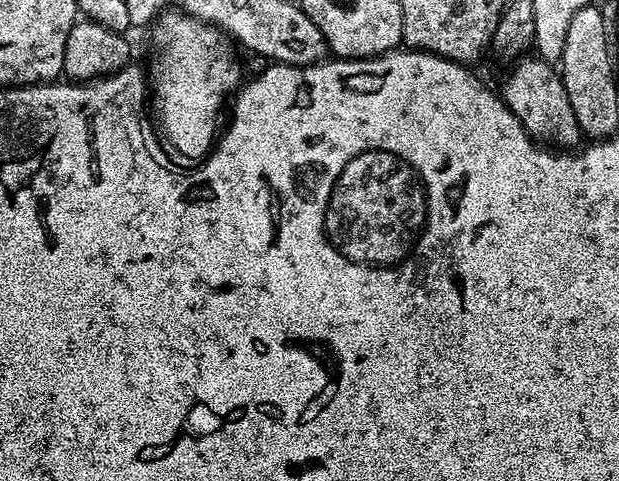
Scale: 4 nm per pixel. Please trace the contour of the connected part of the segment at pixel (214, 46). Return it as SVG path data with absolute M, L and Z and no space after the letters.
M170 11L160 12L150 28L152 57L146 63L150 108L159 135L166 141L167 147L173 153L176 151L200 162L213 151L216 123L220 120L224 103L225 108L229 103L228 95L241 87L240 64L236 61L237 49L233 41L220 29L186 12Z

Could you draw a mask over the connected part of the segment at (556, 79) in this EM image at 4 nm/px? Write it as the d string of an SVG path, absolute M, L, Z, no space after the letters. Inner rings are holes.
M536 54L521 56L509 68L512 69L504 80L502 99L514 114L514 118L522 122L522 126L533 140L560 150L575 149L575 144L582 140L582 133L578 118L574 118L574 106L570 106L570 98L566 98L566 86L559 71L549 61L540 59Z

